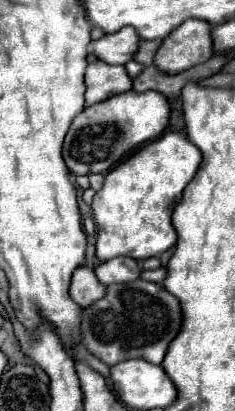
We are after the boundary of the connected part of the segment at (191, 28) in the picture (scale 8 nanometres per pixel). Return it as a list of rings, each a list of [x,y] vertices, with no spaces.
[[[190,18],[180,24],[158,48],[154,62],[162,72],[178,74],[196,64],[204,64],[214,54],[212,26],[206,20]]]

